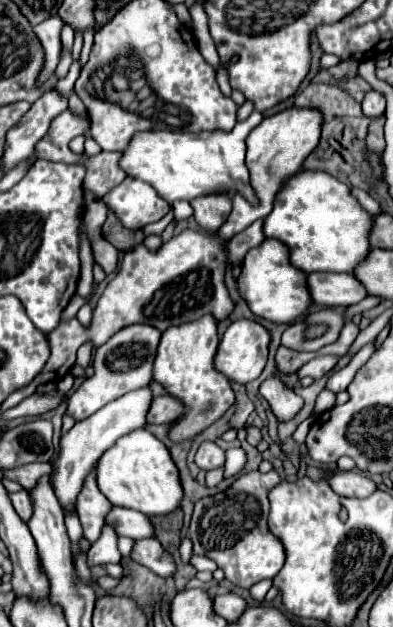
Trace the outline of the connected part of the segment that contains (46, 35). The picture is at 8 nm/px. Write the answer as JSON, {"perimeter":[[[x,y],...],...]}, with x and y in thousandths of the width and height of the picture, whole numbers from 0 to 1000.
{"perimeter":[[[148,26],[122,29],[117,35],[102,35],[87,41],[87,54],[97,54],[97,64],[107,67],[112,77],[112,105],[107,105],[107,118],[97,118],[97,140],[137,118],[148,96],[153,96],[153,48],[158,48],[163,35]]]}

